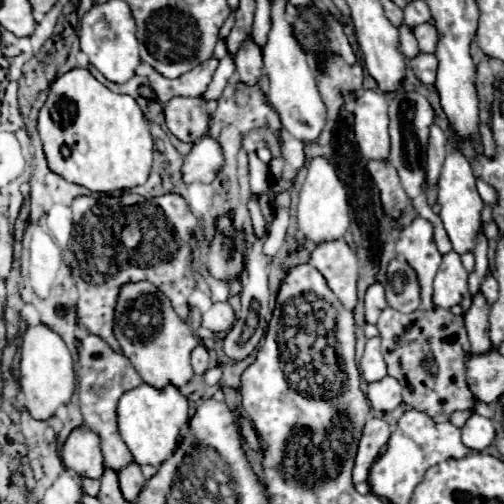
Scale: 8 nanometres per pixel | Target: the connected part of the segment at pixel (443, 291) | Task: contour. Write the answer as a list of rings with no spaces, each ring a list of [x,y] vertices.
[[[452,250],[442,256],[442,264],[434,278],[434,304],[438,308],[452,308],[462,300],[468,290],[468,272],[464,270],[460,256]]]

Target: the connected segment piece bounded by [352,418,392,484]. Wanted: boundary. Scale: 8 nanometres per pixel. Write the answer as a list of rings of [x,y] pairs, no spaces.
[[[370,418],[364,426],[364,434],[360,438],[358,444],[358,454],[356,454],[356,462],[354,462],[354,484],[358,482],[366,482],[368,480],[368,472],[370,466],[374,464],[374,460],[380,454],[380,448],[386,446],[386,442],[390,440],[390,424],[382,418]]]

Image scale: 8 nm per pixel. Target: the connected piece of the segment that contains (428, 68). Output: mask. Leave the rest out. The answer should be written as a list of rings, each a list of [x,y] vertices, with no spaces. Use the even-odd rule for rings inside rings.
[[[420,52],[418,56],[408,60],[410,68],[414,70],[414,74],[418,76],[420,82],[424,84],[432,84],[436,80],[436,72],[438,72],[438,58],[434,54],[426,54]]]

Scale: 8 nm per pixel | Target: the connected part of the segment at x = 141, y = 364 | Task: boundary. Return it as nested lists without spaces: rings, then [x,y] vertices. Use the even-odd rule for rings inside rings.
[[[128,282],[122,286],[116,304],[114,336],[120,342],[124,356],[132,362],[146,384],[156,388],[164,388],[168,382],[182,386],[194,376],[190,354],[194,346],[198,346],[198,338],[184,320],[178,318],[170,300],[152,282]]]

